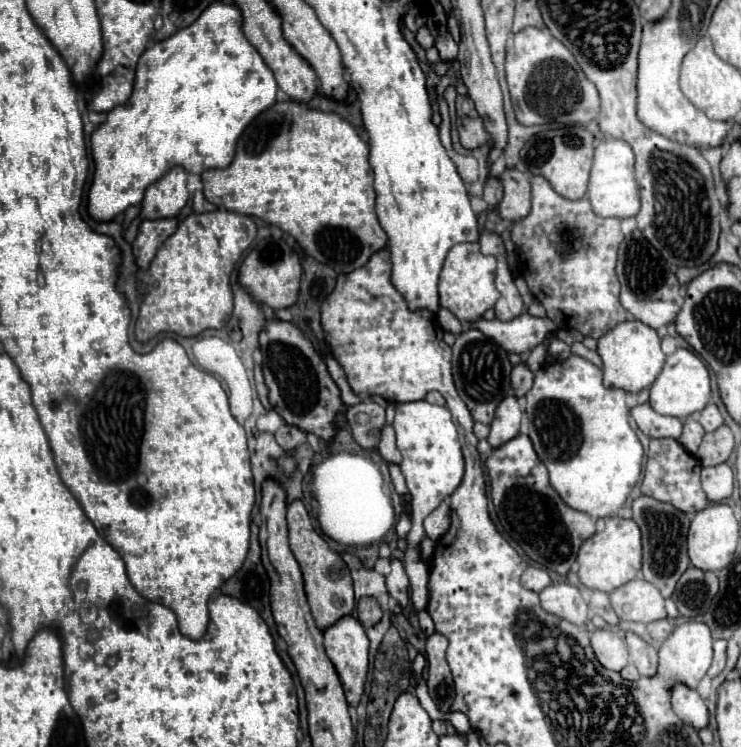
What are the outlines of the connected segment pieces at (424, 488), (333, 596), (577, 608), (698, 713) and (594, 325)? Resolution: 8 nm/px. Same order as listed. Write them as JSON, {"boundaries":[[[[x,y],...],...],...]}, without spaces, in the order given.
{"boundaries":[[[[426,400],[396,404],[394,416],[394,430],[396,430],[396,446],[402,454],[400,470],[406,478],[408,492],[410,492],[410,506],[412,506],[412,530],[406,536],[408,548],[404,552],[404,568],[410,578],[410,600],[416,610],[424,610],[428,604],[428,576],[430,566],[420,554],[420,542],[424,540],[422,520],[438,508],[438,504],[450,496],[462,482],[464,474],[464,456],[458,440],[456,426],[452,424],[450,410],[446,406],[430,404]]],[[[296,500],[288,506],[288,532],[290,532],[290,548],[304,574],[304,588],[306,588],[308,604],[312,608],[312,616],[316,620],[316,626],[320,630],[326,630],[334,622],[338,622],[342,616],[352,614],[352,610],[356,606],[350,570],[346,566],[346,562],[330,550],[326,540],[320,534],[316,534],[314,526],[310,522],[310,516],[300,500]]],[[[568,582],[546,586],[546,590],[540,592],[540,604],[548,614],[564,618],[576,626],[582,626],[588,620],[588,604],[580,590]]],[[[674,686],[672,690],[672,710],[676,712],[676,716],[692,726],[694,730],[702,730],[708,726],[708,720],[710,720],[710,714],[708,714],[708,708],[706,708],[706,702],[704,698],[688,688],[688,686]]],[[[532,176],[530,182],[532,210],[526,218],[514,222],[512,228],[522,276],[558,328],[574,328],[598,340],[626,320],[626,310],[618,300],[620,282],[614,270],[618,246],[624,240],[620,220],[596,216],[588,198],[568,200],[560,196],[542,176]]]]}

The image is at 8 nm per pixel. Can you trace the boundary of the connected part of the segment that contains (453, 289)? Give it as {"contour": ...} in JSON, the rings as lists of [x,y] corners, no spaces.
{"contour":[[[470,242],[456,244],[448,252],[448,256],[444,260],[444,268],[440,272],[440,282],[438,282],[440,306],[448,308],[462,324],[480,318],[500,298],[498,290],[494,286],[494,272],[496,272],[496,258],[484,256],[476,242],[474,244],[470,244]]]}

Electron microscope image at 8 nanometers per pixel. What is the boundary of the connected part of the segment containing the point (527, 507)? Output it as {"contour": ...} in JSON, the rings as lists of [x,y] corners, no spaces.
{"contour":[[[518,434],[494,448],[486,458],[486,468],[492,504],[506,534],[534,562],[552,572],[566,574],[572,568],[582,542],[596,532],[594,520],[588,514],[570,508],[550,486],[548,470],[540,462],[532,440],[526,434]]]}

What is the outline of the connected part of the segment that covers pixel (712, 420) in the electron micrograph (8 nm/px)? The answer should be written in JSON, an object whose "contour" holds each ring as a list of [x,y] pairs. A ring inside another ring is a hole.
{"contour":[[[708,404],[702,412],[700,412],[700,424],[706,432],[712,432],[716,428],[720,428],[724,424],[724,418],[720,414],[720,410],[716,408],[716,404]]]}

